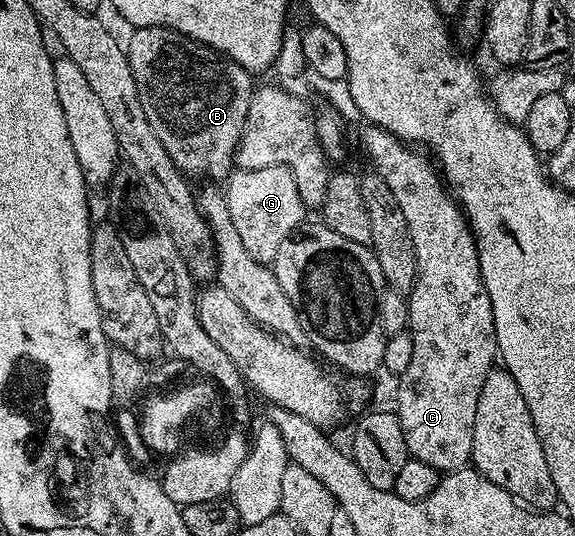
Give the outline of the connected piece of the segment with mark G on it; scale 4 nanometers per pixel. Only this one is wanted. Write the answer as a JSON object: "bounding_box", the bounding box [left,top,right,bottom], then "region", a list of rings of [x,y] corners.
{"bounding_box":[224,165,304,263],"region":[[[269,165],[259,169],[235,168],[225,182],[224,192],[228,215],[232,215],[232,224],[236,226],[240,239],[244,239],[248,255],[263,263],[273,262],[276,247],[280,247],[286,236],[304,221],[304,206],[290,168],[286,165]]]}

